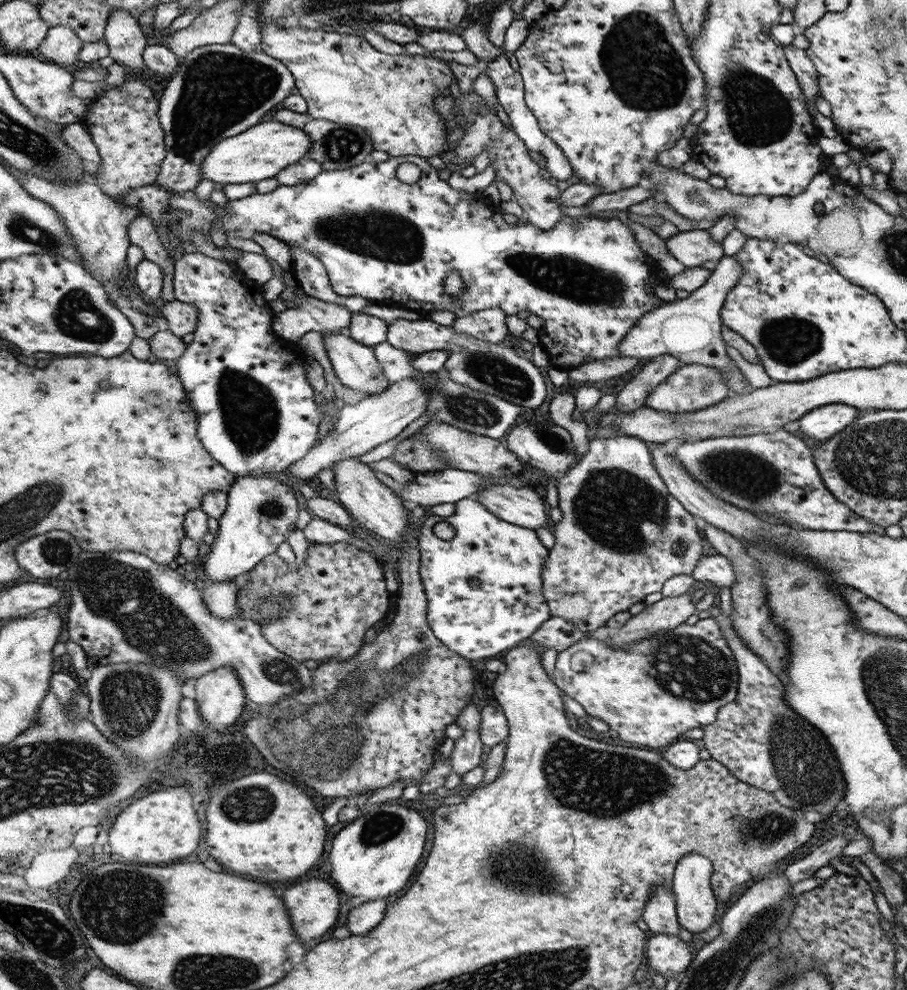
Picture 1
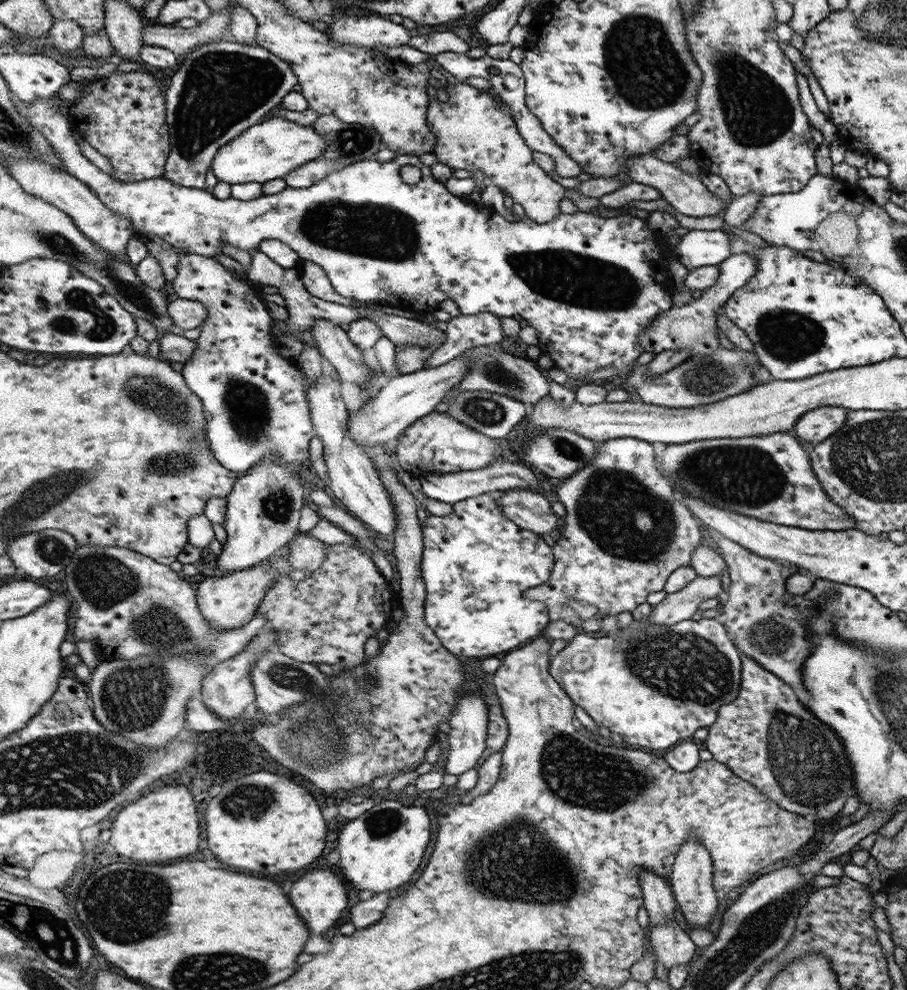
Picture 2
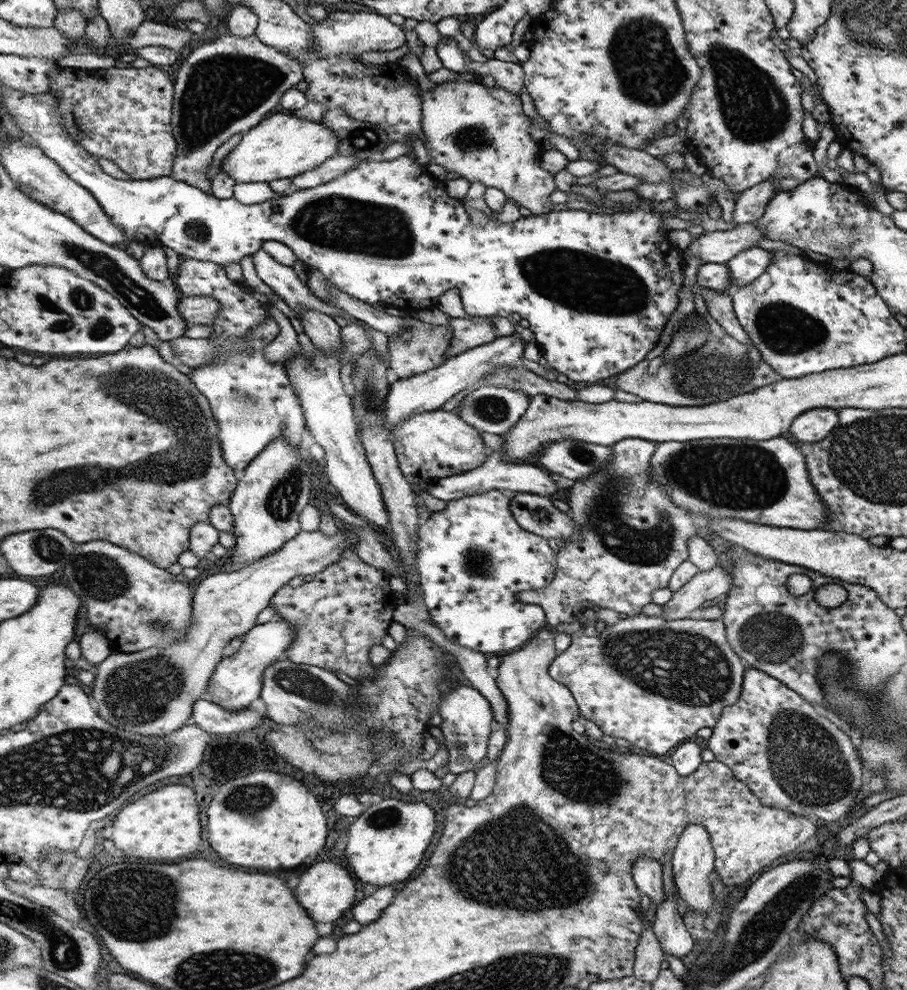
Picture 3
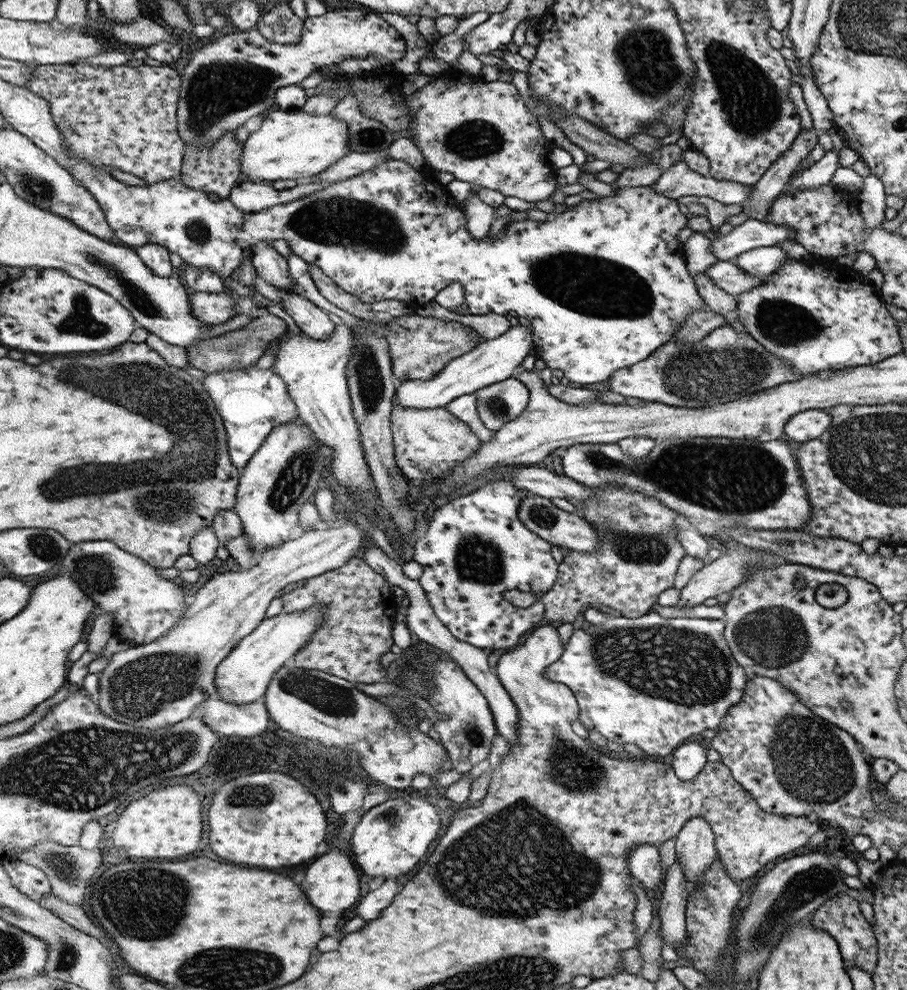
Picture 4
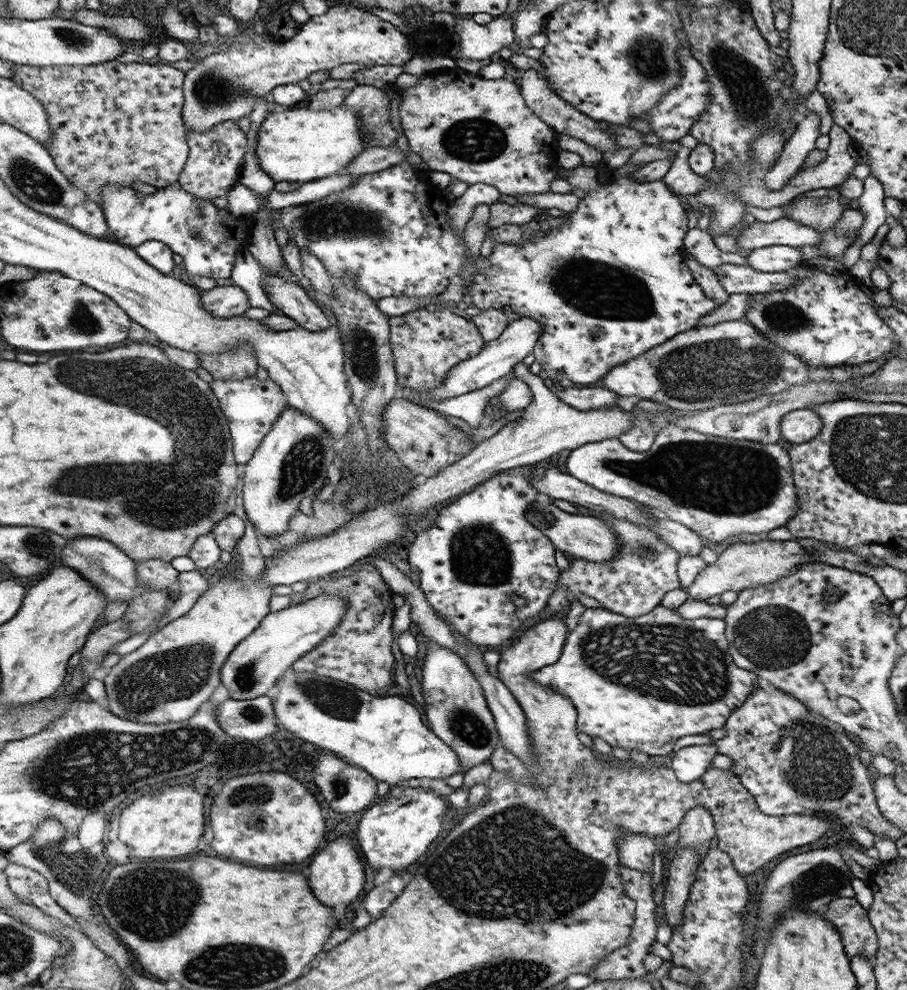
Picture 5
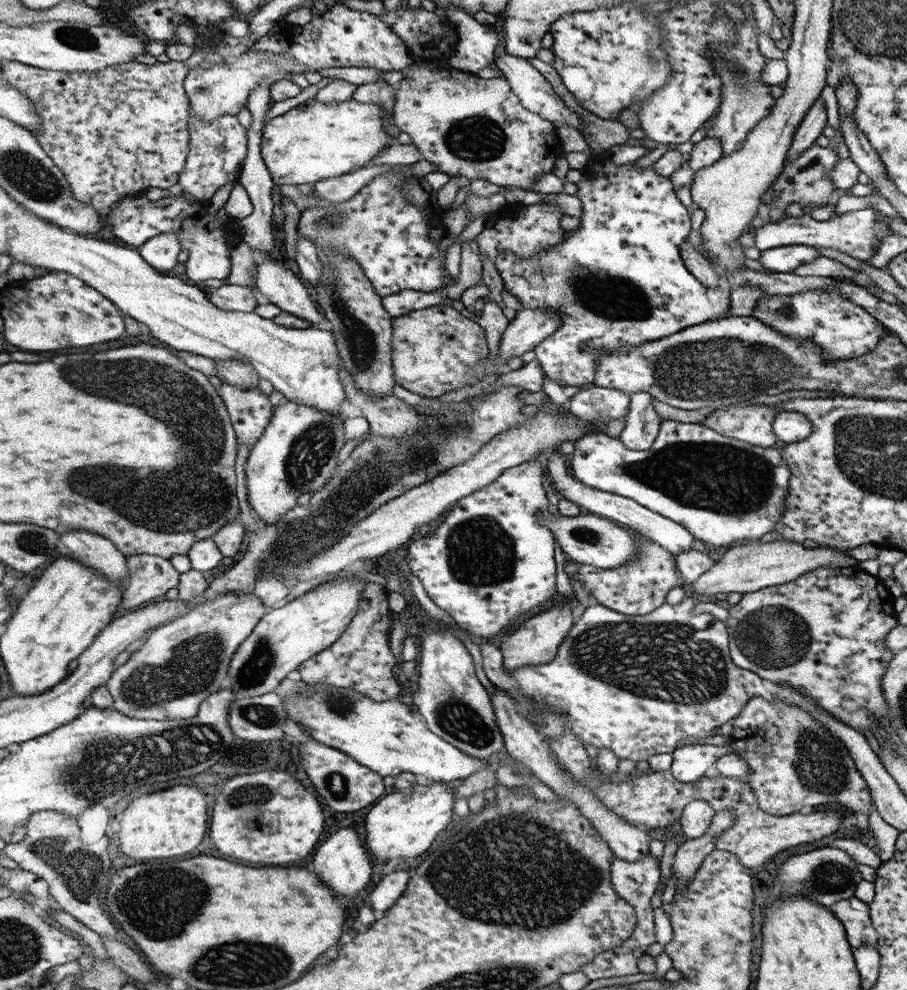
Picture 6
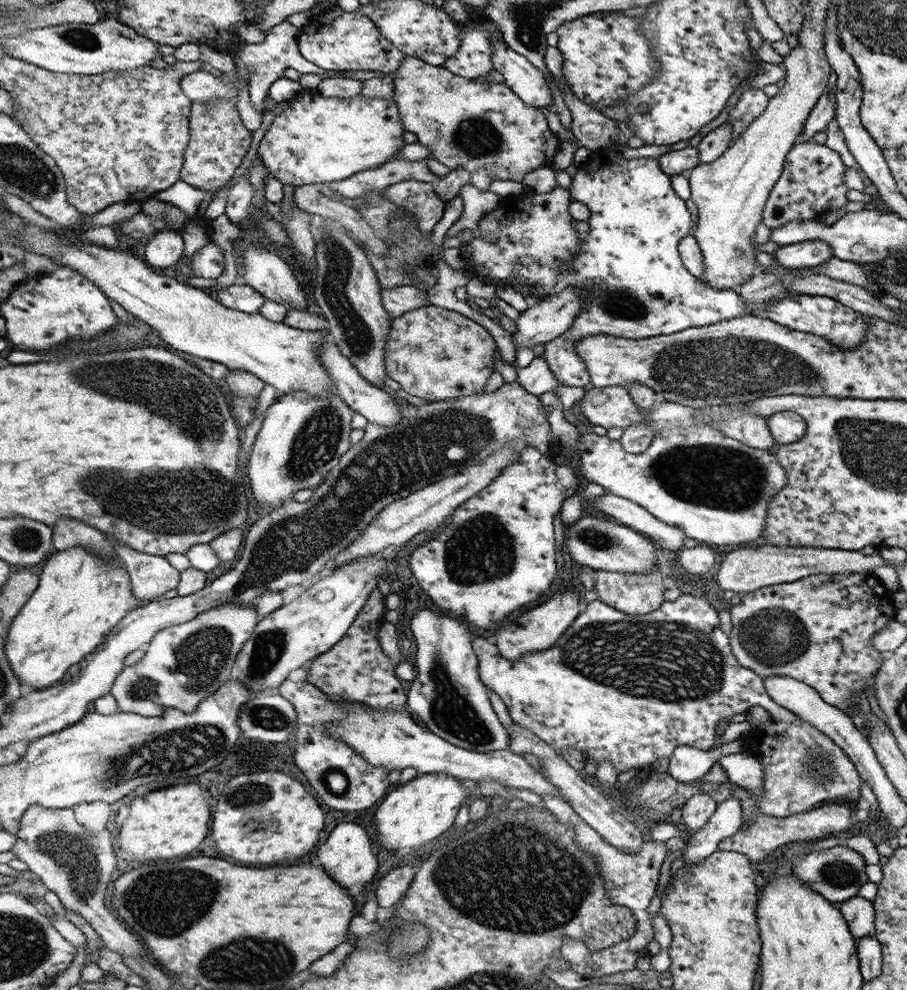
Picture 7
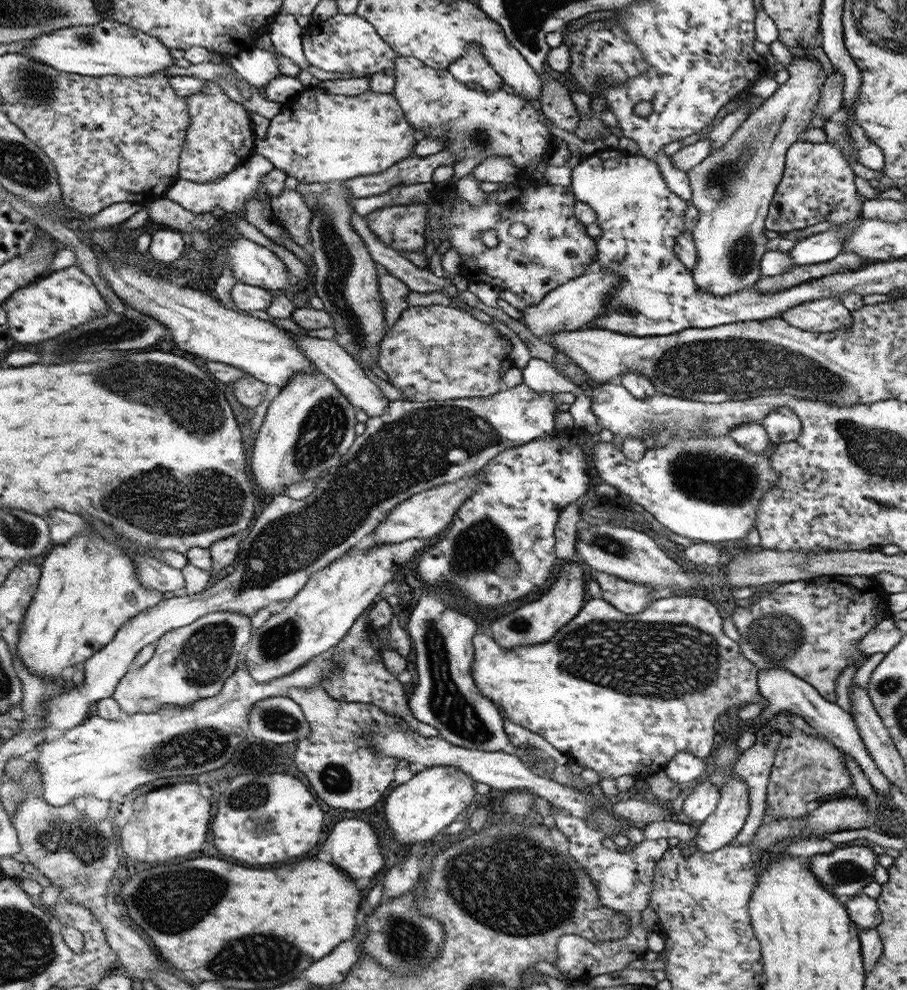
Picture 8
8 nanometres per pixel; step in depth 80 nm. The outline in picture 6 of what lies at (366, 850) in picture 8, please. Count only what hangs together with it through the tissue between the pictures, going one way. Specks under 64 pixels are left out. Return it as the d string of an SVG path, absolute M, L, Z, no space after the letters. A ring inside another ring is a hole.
M342 828L334 832L312 856L312 868L314 872L320 872L320 876L324 876L324 884L332 884L332 888L336 888L336 892L340 892L340 896L344 898L360 892L372 876L372 862L368 858L366 846L360 834L352 828Z

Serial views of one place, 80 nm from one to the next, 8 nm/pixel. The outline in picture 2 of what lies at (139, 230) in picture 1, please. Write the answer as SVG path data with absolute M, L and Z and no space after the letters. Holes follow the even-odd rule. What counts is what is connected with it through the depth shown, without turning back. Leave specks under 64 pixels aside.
M134 232L134 238L138 238L147 248L148 256L154 256L158 264L162 267L166 285L170 287L172 281L176 279L177 267L181 254L177 248L164 242L161 237L149 234L149 232Z

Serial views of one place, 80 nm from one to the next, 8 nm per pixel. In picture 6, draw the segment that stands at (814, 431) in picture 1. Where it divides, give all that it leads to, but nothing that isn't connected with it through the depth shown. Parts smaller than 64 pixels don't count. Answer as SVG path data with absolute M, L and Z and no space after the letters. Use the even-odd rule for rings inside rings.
M780 411L775 416L774 431L780 445L798 443L814 432L814 424L802 412Z

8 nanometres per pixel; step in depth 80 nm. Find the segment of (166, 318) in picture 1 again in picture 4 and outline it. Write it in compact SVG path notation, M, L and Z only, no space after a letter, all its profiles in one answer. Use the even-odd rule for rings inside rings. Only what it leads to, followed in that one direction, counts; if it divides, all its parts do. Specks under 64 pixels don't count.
M228 292L191 293L190 299L192 316L204 324L219 325L234 317L236 303Z

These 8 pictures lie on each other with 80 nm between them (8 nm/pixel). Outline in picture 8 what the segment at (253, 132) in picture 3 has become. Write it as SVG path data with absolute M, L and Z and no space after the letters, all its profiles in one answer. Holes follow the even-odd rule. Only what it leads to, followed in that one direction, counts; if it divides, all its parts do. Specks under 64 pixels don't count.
M315 86L302 90L295 99L283 104L281 113L270 120L264 139L256 140L255 151L270 160L273 168L284 170L298 181L331 185L355 176L384 172L397 162L412 157L418 143L414 138L415 130L393 94L366 91L358 96L346 96L328 94Z

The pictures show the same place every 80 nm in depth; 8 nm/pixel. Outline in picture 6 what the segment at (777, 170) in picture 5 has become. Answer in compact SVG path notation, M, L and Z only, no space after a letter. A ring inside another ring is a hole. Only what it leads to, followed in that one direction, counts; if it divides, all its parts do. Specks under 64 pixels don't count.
M819 98L818 102L807 112L807 116L799 124L799 128L793 136L793 143L789 148L785 164L788 161L793 161L802 151L808 150L808 147L816 144L816 138L822 134L826 122L824 99Z

